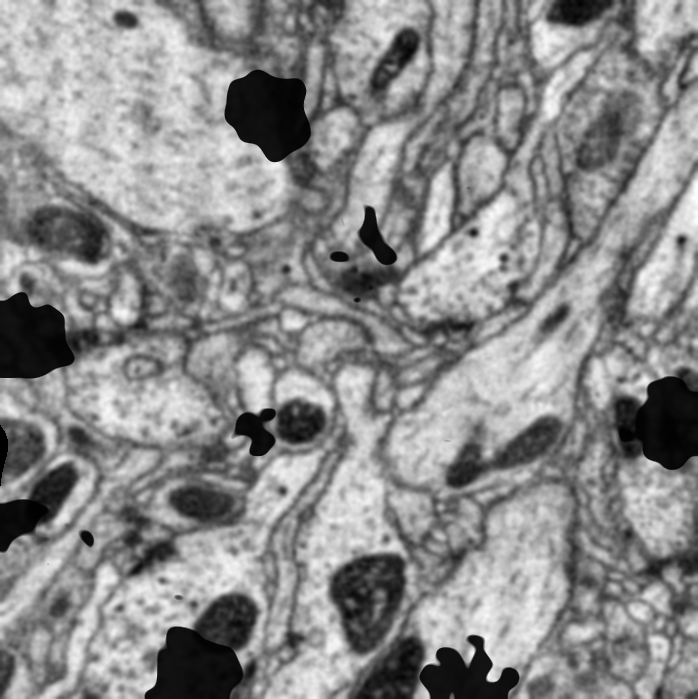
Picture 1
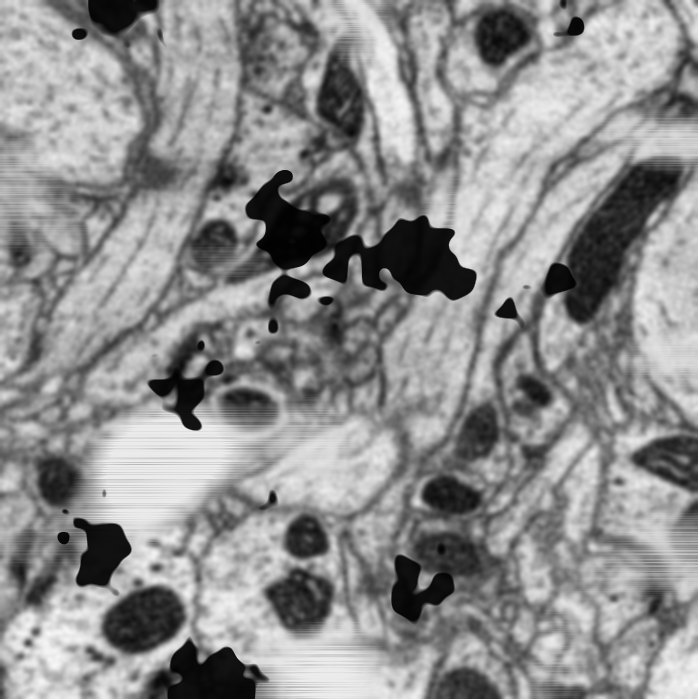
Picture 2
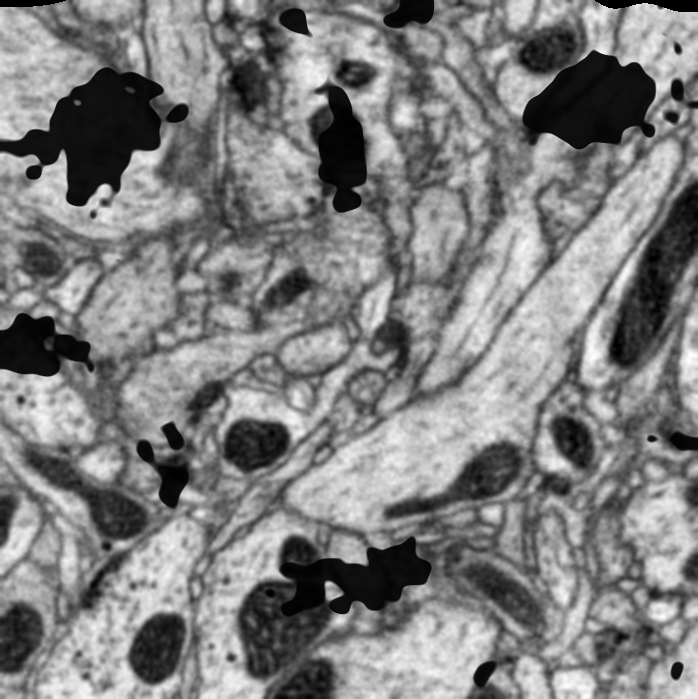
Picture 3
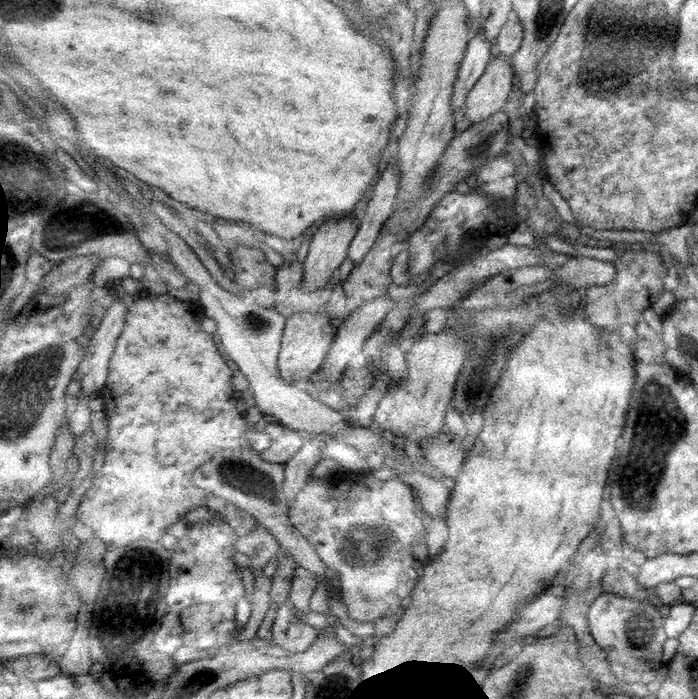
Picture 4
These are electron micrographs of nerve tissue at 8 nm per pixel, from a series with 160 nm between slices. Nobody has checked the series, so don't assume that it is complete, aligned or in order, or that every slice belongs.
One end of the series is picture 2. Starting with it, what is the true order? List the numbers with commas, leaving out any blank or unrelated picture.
2, 3, 1, 4

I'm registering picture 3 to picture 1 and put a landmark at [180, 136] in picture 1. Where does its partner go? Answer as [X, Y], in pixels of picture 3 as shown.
[137, 171]

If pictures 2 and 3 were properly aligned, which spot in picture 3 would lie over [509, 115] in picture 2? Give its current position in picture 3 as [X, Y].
[540, 148]

